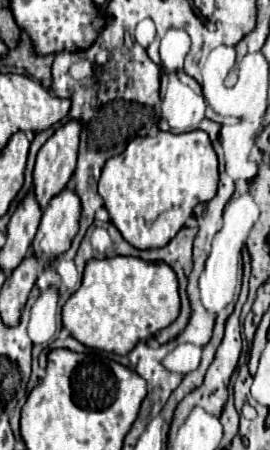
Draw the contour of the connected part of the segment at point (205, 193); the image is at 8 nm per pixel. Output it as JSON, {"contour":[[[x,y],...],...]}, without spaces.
{"contour":[[[160,130],[154,136],[134,138],[120,156],[106,162],[98,182],[112,224],[138,250],[166,246],[192,216],[194,206],[216,196],[216,188],[218,158],[202,130],[186,134]]]}

